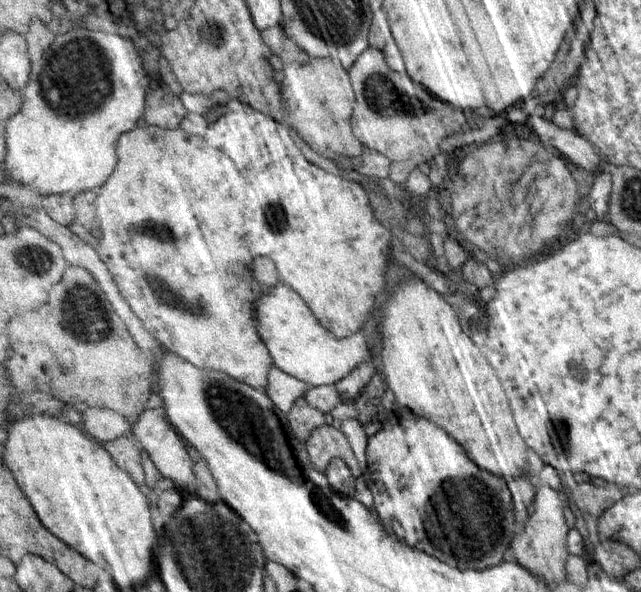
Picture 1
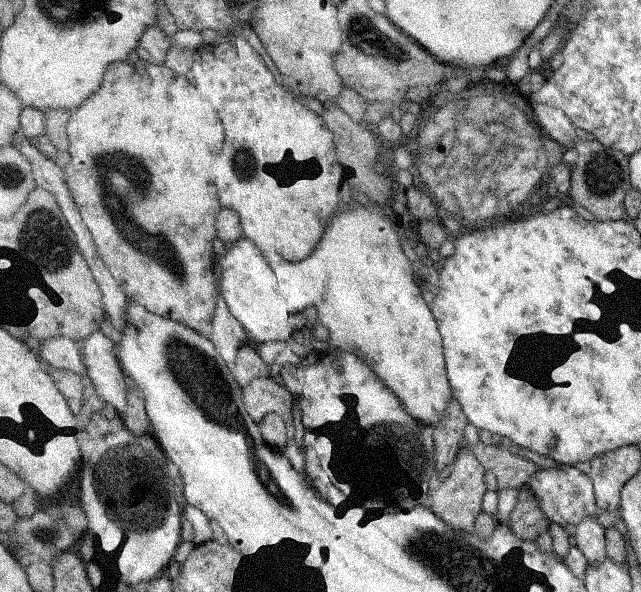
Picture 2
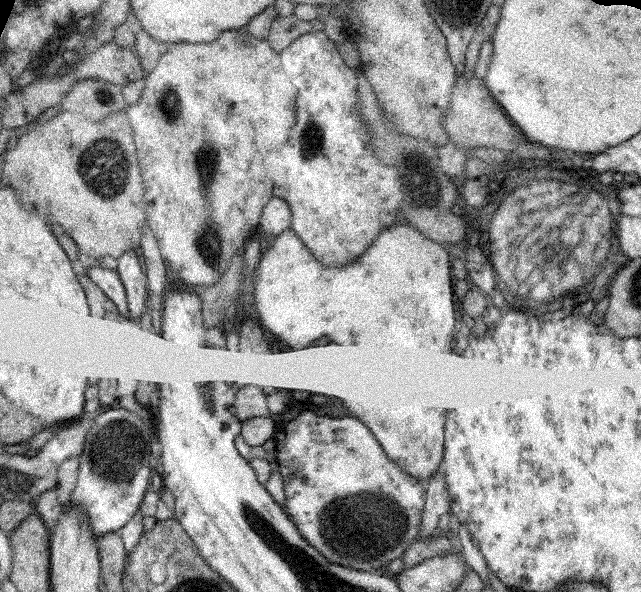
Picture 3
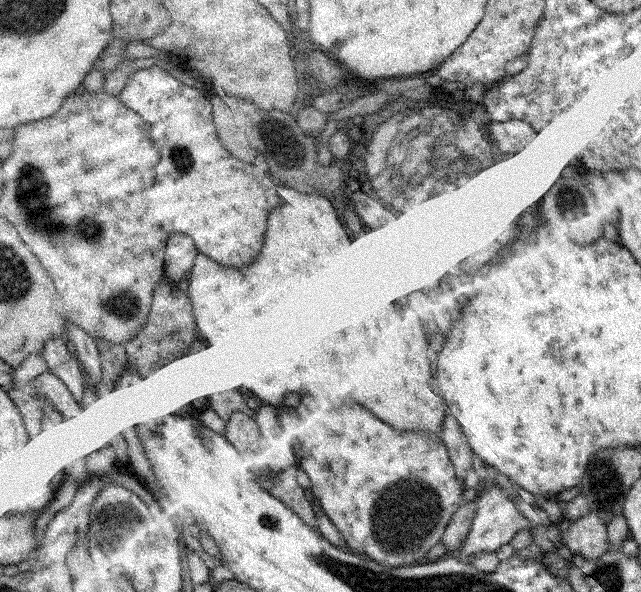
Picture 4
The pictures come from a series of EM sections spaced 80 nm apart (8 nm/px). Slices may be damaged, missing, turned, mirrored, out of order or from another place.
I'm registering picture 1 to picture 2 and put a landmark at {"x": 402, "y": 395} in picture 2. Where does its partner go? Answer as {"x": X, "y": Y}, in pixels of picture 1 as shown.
{"x": 473, "y": 447}

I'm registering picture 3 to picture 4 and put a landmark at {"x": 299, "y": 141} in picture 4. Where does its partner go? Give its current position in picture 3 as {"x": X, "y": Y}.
{"x": 441, "y": 181}

